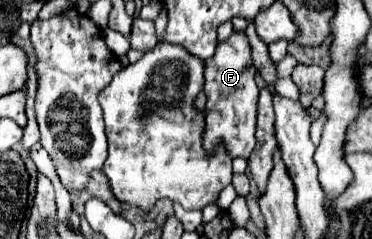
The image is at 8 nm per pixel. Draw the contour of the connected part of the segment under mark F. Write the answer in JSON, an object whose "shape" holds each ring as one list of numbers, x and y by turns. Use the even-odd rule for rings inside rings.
{"shape":[[243,31,233,33,225,43,217,45,217,51,211,59,205,61,205,135,203,147,207,151,215,149,219,141,225,143,225,149,231,157,247,159,255,147,255,113,259,87,255,85,255,67,251,61,251,45]]}

